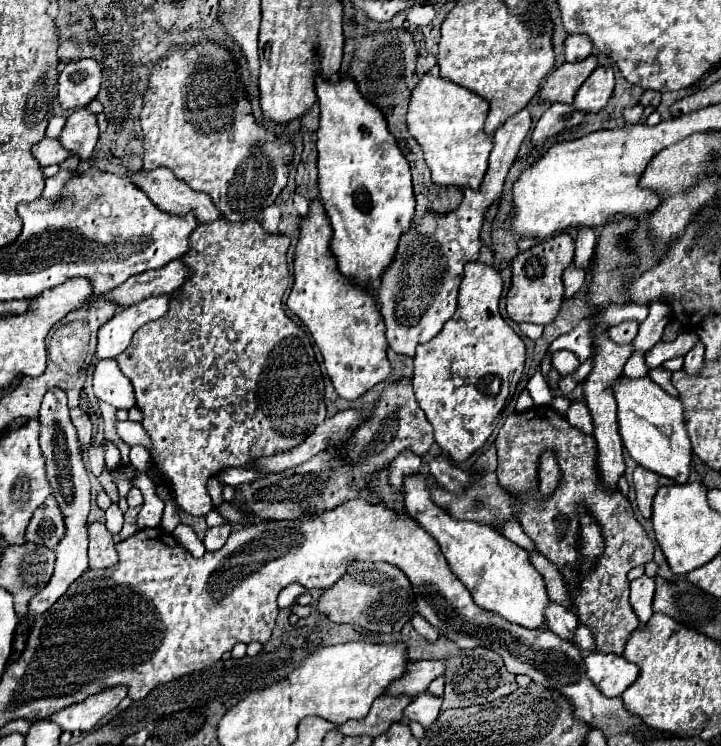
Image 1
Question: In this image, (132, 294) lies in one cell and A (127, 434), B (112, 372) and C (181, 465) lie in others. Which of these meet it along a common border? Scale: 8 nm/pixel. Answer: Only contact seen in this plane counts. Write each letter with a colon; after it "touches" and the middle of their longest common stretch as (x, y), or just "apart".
A: apart
B: apart
C: touches (187, 277)

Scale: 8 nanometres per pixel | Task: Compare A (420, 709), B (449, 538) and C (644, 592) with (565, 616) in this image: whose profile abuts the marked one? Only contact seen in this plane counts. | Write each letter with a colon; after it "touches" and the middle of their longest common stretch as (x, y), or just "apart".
A: apart
B: touches (545, 615)
C: apart

